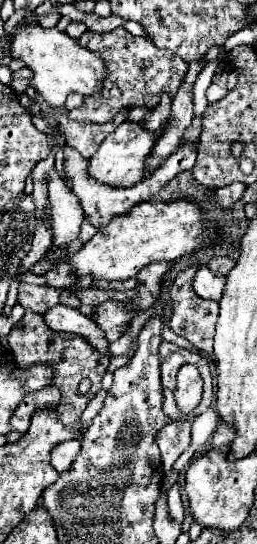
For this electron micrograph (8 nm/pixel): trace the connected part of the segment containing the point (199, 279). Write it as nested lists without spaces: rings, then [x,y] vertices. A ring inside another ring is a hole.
[[[201,265],[197,269],[195,279],[193,279],[193,291],[203,299],[219,301],[221,293],[223,293],[223,285],[225,285],[225,277],[219,273],[213,273],[205,265]]]

